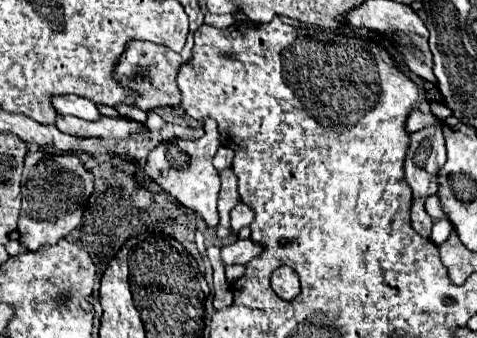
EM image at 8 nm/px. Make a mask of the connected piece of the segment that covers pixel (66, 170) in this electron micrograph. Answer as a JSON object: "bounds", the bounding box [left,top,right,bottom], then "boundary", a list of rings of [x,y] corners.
{"bounds":[16,150,94,252],"boundary":[[[44,150],[28,152],[22,172],[22,206],[16,228],[20,234],[18,242],[28,252],[36,252],[68,236],[82,222],[84,206],[92,190],[94,176],[74,154],[52,154]]]}

